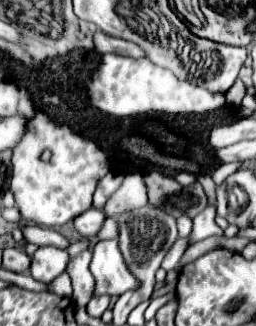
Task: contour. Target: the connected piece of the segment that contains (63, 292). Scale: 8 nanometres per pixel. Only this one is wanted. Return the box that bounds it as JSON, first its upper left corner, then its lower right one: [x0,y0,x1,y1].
[50,272,72,298]

